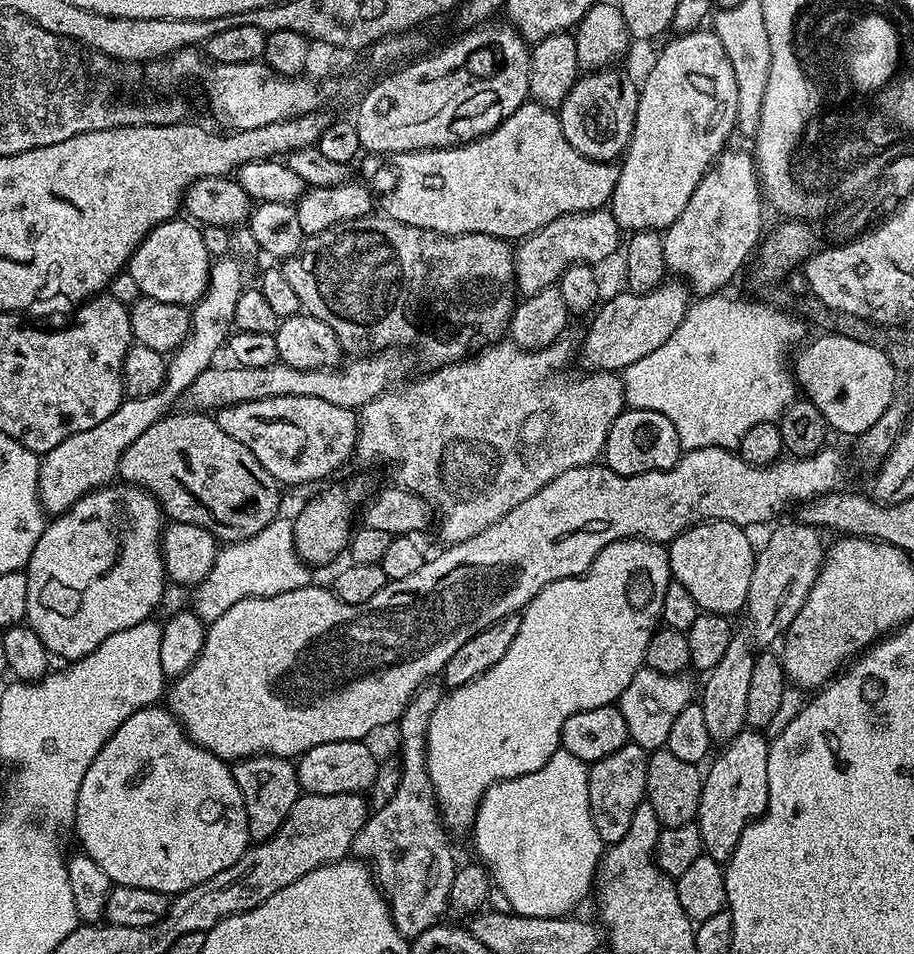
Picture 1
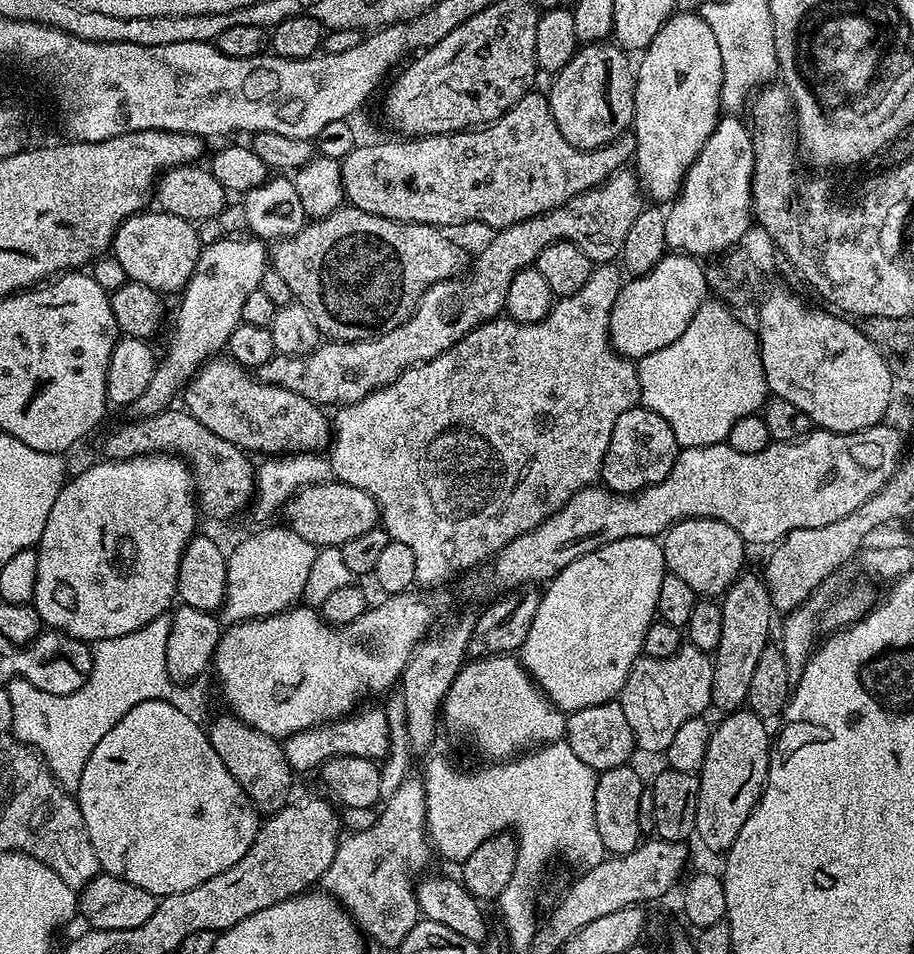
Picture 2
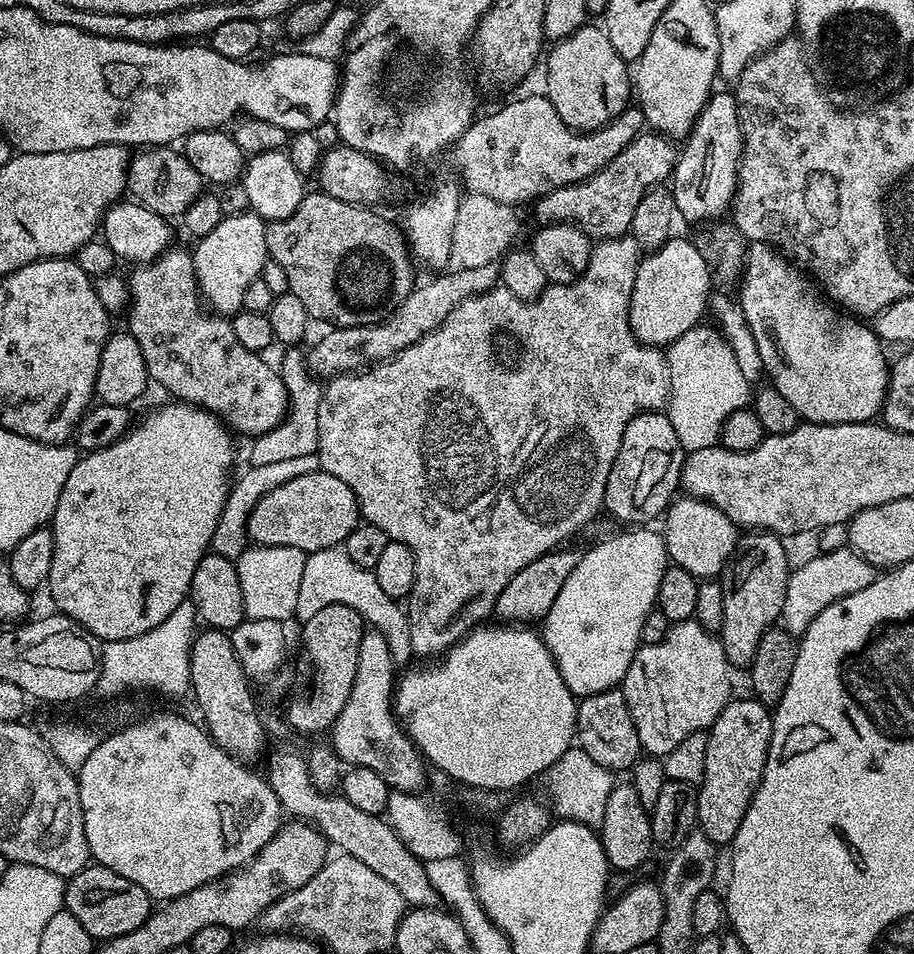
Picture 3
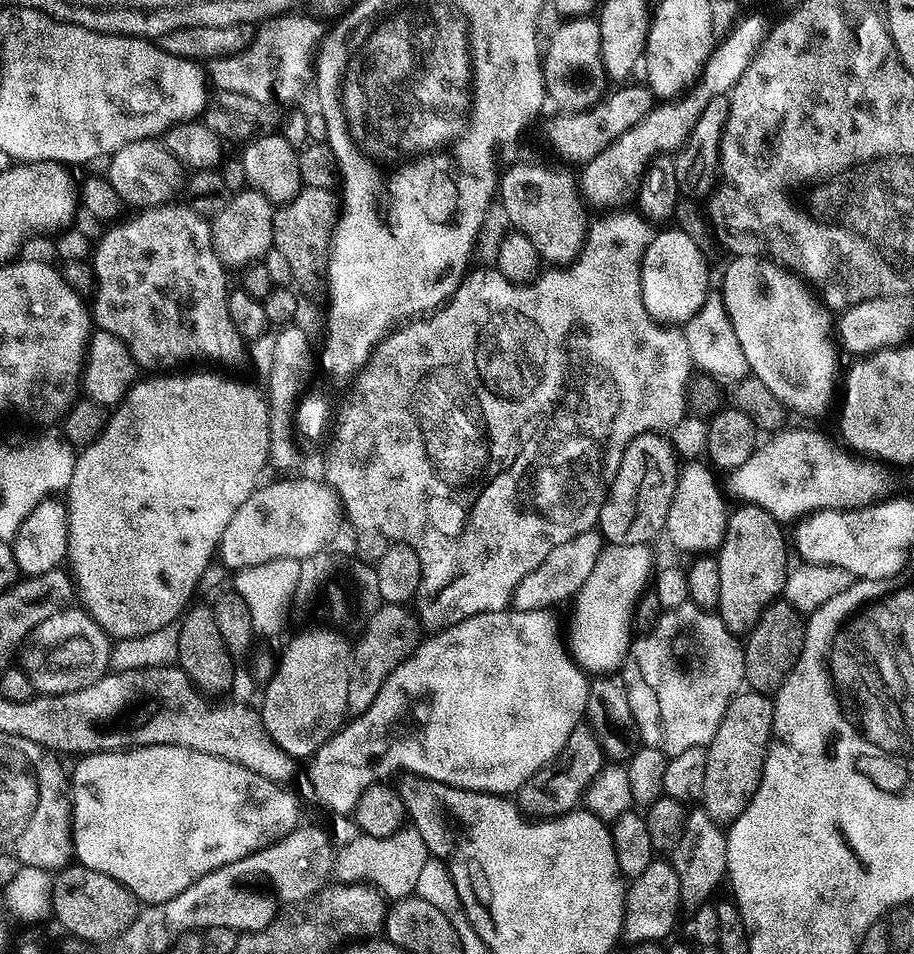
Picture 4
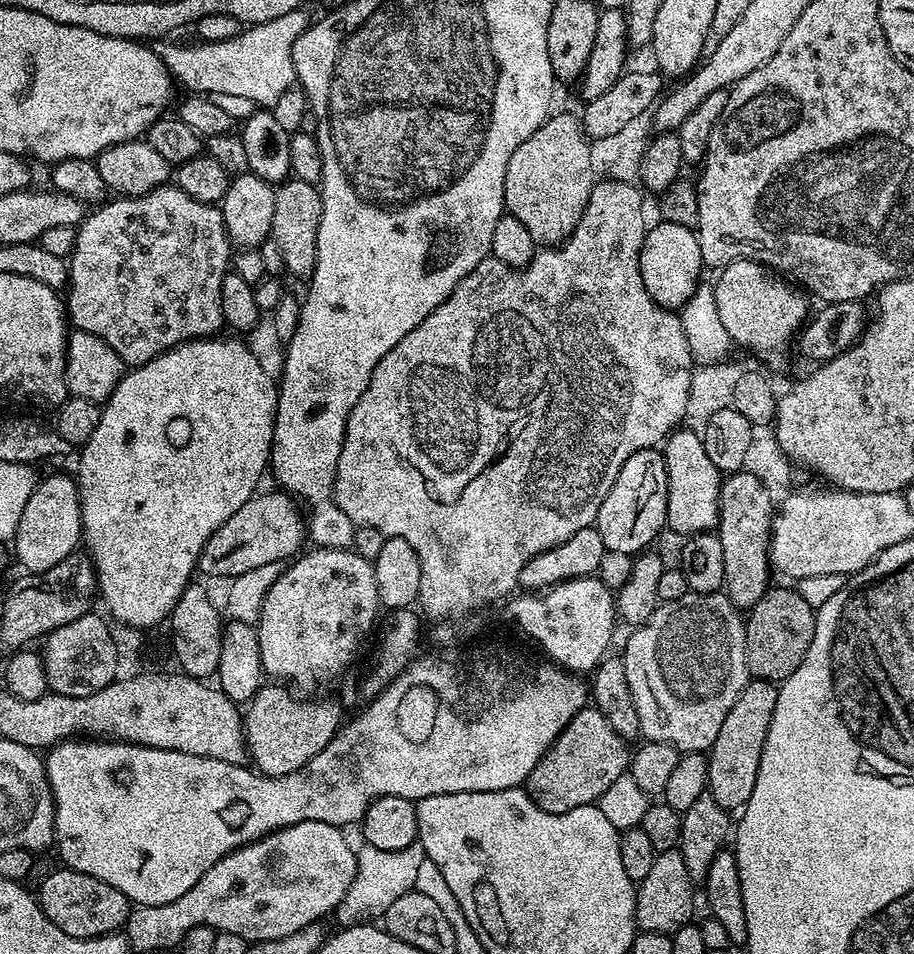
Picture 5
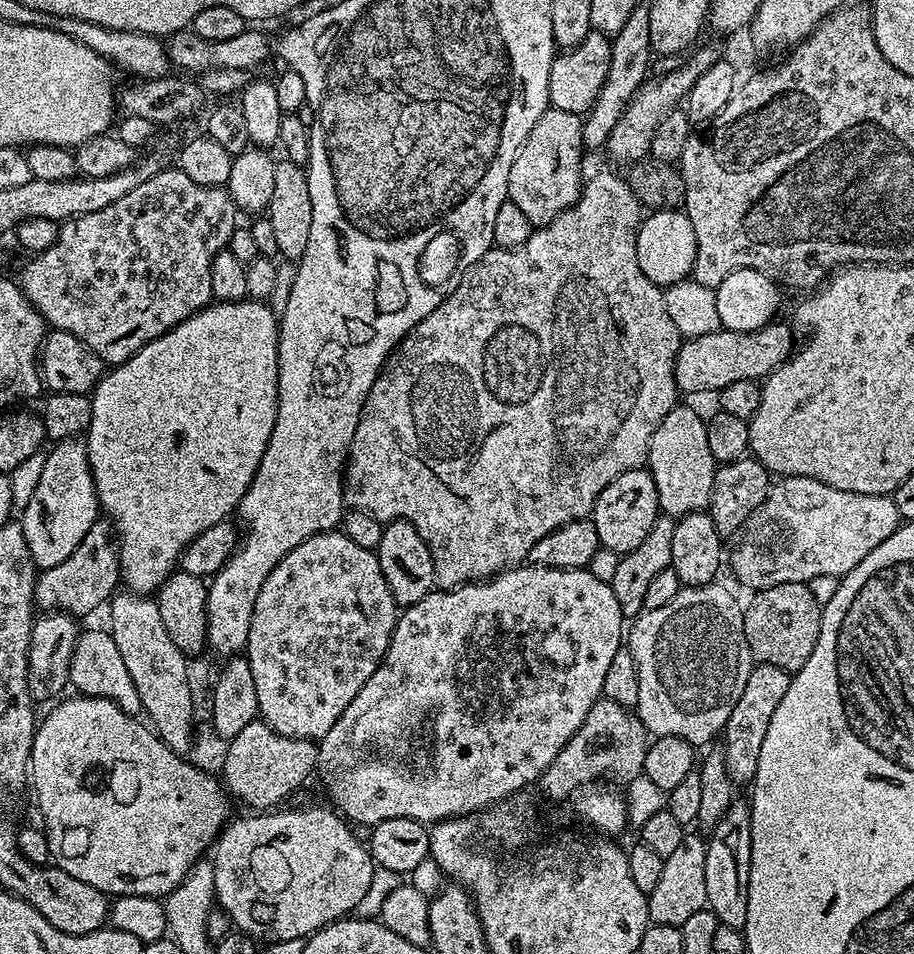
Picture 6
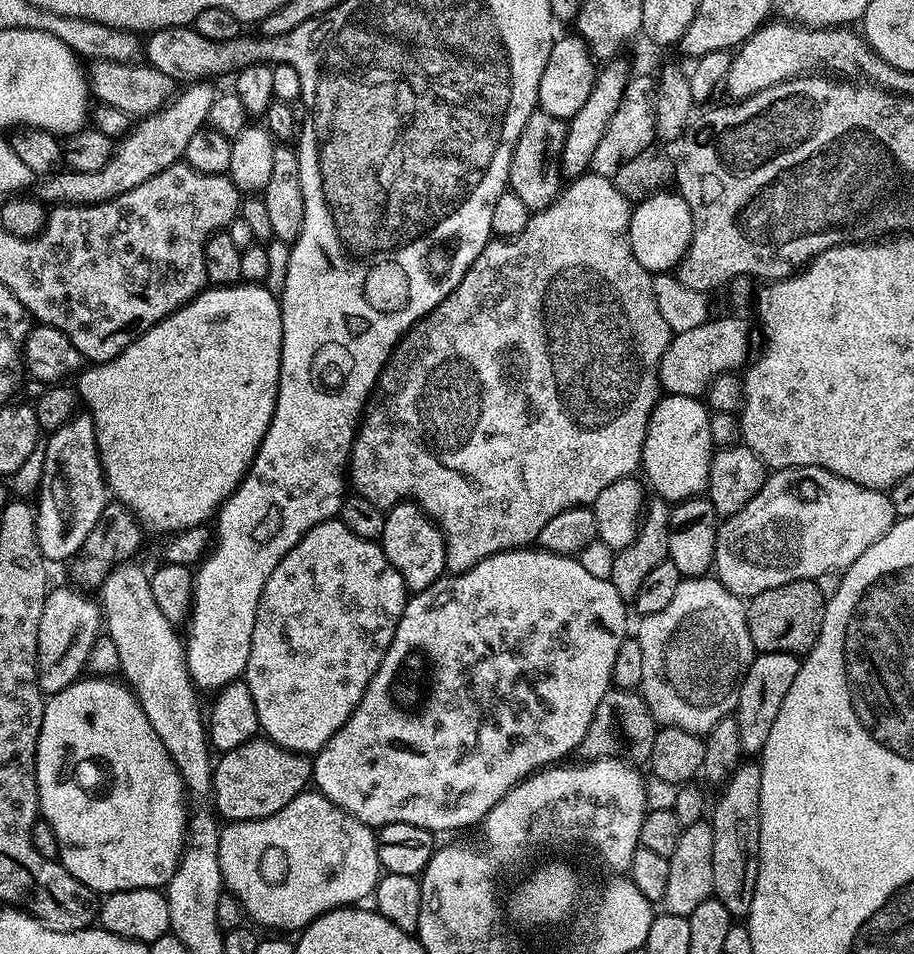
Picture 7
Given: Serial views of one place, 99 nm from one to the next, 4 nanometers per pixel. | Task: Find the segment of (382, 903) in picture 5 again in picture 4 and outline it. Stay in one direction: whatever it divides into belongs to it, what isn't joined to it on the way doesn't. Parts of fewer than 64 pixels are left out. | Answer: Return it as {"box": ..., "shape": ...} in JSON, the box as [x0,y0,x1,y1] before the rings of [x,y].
{"box":[333,826,430,900],"shape":[[[405,826],[395,836],[374,838],[363,834],[337,849],[333,859],[333,877],[344,882],[367,882],[377,887],[385,897],[397,900],[413,895],[416,881],[430,853],[416,828]]]}

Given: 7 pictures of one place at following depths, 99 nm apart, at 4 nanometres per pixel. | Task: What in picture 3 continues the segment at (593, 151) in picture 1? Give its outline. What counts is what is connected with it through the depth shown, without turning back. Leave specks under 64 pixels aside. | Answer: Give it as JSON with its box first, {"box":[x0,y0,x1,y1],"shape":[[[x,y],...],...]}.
{"box":[544,22,634,132],"shape":[[[585,22],[581,28],[574,30],[564,40],[557,40],[551,45],[552,53],[548,56],[548,65],[544,68],[544,84],[548,101],[558,110],[558,118],[566,122],[566,126],[575,128],[577,132],[593,132],[606,126],[625,112],[634,96],[634,80],[630,75],[630,64],[614,50],[610,38],[603,27]]]}

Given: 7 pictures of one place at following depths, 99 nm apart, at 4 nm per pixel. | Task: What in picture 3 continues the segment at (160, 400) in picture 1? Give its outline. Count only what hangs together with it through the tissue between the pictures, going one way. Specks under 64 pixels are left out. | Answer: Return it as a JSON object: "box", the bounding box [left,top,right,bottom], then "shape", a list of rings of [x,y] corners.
{"box":[192,210,270,317],"shape":[[[251,210],[226,216],[214,230],[210,230],[210,234],[199,237],[195,244],[192,261],[200,295],[213,313],[231,317],[241,311],[246,289],[250,282],[260,279],[260,271],[270,258],[266,250],[266,221]]]}

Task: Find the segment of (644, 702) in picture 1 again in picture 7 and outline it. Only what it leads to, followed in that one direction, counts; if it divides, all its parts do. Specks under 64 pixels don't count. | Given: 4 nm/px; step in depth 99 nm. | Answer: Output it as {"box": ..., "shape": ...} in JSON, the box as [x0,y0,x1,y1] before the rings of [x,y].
{"box":[634,575,758,734],"shape":[[[711,575],[690,576],[681,579],[678,591],[674,593],[674,598],[662,610],[658,610],[658,614],[639,617],[638,623],[640,623],[640,629],[638,629],[637,632],[635,629],[634,638],[642,646],[643,659],[642,682],[640,683],[638,691],[640,695],[644,697],[646,704],[650,706],[652,717],[656,719],[657,725],[681,728],[687,732],[697,734],[707,734],[714,726],[714,722],[718,722],[722,718],[726,718],[735,713],[740,687],[746,678],[746,670],[750,670],[753,658],[758,655],[756,647],[750,642],[750,630],[746,622],[746,604],[741,597],[726,590],[726,588],[720,584],[720,581],[713,578]]]}

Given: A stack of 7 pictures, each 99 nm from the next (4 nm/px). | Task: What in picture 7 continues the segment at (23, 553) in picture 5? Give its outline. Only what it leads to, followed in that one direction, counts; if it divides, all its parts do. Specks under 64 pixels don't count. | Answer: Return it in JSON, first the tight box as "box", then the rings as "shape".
{"box":[36,412,110,561],"shape":[[[80,412],[47,437],[44,461],[40,464],[40,504],[36,509],[36,537],[45,561],[68,560],[83,549],[90,530],[100,521],[110,492],[97,452],[93,418]]]}

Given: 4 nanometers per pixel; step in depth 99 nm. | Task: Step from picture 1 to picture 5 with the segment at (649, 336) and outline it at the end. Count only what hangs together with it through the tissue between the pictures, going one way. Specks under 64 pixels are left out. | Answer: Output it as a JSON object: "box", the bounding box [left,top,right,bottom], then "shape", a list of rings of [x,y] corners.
{"box":[640,222,704,310],"shape":[[[656,222],[644,233],[644,245],[640,247],[640,269],[642,282],[654,298],[656,304],[663,308],[679,310],[694,294],[697,284],[701,283],[704,259],[702,250],[698,246],[698,238],[693,229],[667,222]]]}

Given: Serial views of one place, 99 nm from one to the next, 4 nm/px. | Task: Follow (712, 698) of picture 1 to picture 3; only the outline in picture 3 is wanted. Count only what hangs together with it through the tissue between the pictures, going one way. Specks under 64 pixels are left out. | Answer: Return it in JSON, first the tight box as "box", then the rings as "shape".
{"box":[718,530,790,669],"shape":[[[752,530],[741,535],[736,541],[736,550],[732,553],[719,581],[722,586],[724,601],[722,602],[722,626],[718,633],[722,646],[726,650],[726,658],[733,669],[747,669],[754,658],[754,650],[758,650],[758,642],[766,630],[773,627],[781,619],[780,612],[786,597],[787,580],[790,573],[788,552],[784,549],[785,541],[775,532]]]}

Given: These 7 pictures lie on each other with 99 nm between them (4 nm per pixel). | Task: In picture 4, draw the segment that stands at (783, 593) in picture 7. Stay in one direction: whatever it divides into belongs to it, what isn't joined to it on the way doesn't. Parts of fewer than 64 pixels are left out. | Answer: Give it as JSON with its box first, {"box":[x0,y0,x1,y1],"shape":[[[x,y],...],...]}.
{"box":[742,598,805,694],"shape":[[[777,598],[765,606],[758,622],[752,631],[747,633],[742,644],[744,678],[751,691],[774,694],[782,686],[782,682],[800,657],[804,645],[804,626],[805,621],[801,614],[796,612],[794,606],[788,604],[785,599]]]}

